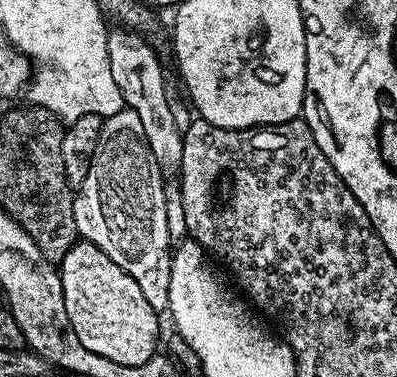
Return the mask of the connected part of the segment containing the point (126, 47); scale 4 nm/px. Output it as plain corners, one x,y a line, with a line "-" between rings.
122,26
114,29
107,33
106,45
112,78
120,89
122,103
139,115
158,171
164,176
177,175
183,164
182,130
176,126
172,108
168,105
167,79
162,64
155,50
147,43
149,41
140,32

